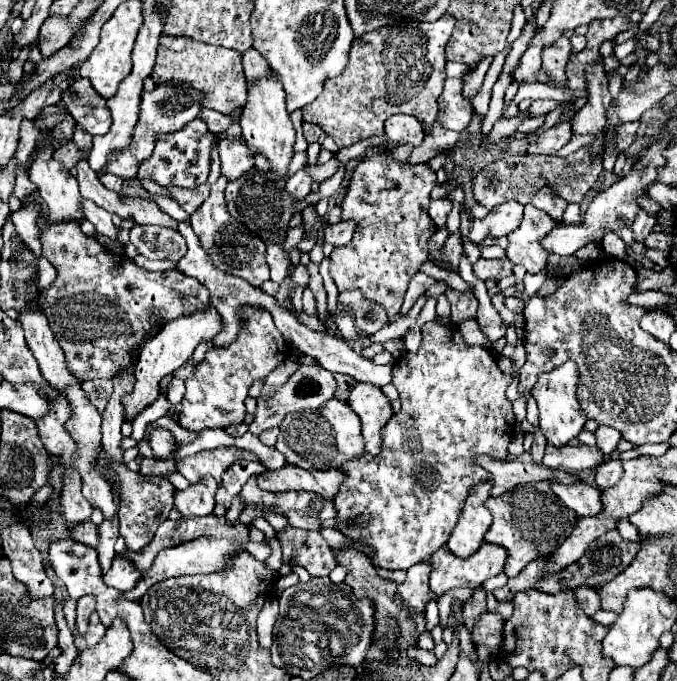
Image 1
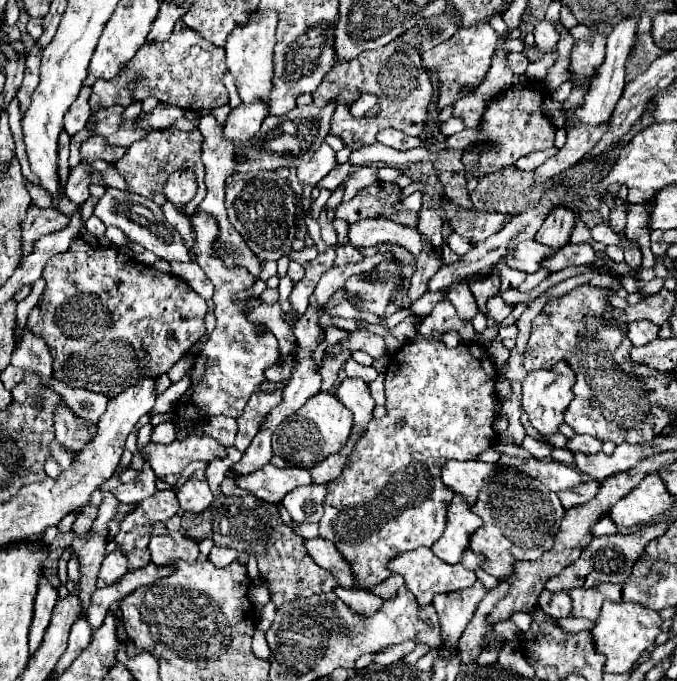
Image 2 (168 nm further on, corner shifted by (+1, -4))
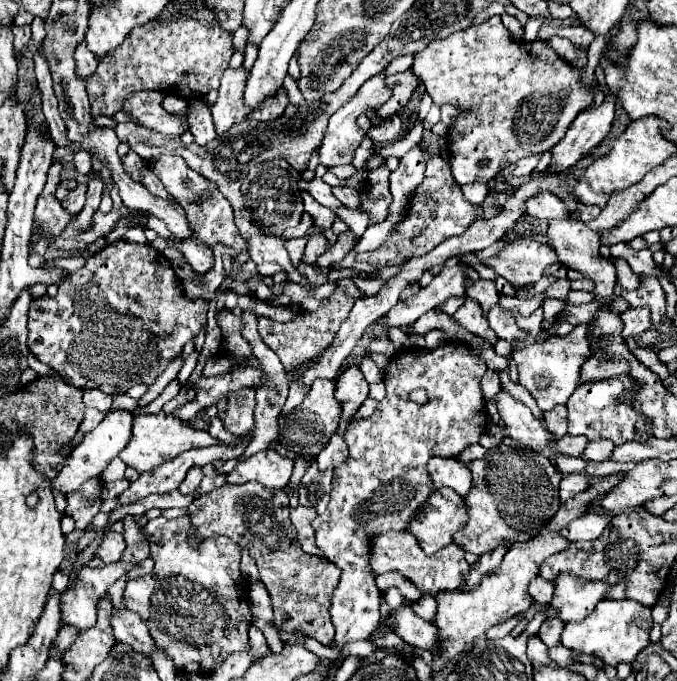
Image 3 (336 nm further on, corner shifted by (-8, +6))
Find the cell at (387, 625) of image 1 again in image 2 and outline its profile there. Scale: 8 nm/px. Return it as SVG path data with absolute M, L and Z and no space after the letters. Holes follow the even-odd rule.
M316 536L312 540L304 540L304 548L318 566L328 570L334 578L338 578L342 588L356 588L350 564L340 556L340 552L334 548L334 544L330 544L330 540Z

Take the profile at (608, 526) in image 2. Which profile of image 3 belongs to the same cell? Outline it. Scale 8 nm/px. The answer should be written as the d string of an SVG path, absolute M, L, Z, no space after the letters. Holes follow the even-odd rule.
M589 512L579 520L573 520L569 526L565 526L561 530L561 534L567 540L595 540L603 534L603 530L607 528L607 522L611 520L609 514L597 514L597 512Z

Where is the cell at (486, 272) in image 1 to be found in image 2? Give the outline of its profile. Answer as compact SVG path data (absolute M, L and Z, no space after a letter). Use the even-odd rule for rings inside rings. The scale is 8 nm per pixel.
M498 274L470 284L470 290L472 290L474 298L476 298L478 310L480 310L484 316L488 316L488 314L486 314L486 312L488 312L488 310L486 310L486 300L492 298L492 296L496 296L496 294L498 294L498 288L500 288L500 276L498 276Z

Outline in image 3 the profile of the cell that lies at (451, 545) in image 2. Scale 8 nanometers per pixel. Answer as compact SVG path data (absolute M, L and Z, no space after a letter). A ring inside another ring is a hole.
M441 488L431 496L431 502L427 502L427 510L411 522L411 530L417 538L427 556L437 554L445 546L453 542L455 532L461 532L467 524L467 506L465 500L455 494L455 490Z

